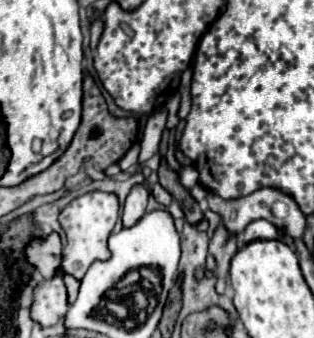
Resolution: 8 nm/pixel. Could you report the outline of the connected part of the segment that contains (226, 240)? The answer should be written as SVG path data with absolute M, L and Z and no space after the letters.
M223 226L217 228L215 236L209 242L209 254L215 258L217 268L215 268L215 278L217 278L217 292L225 294L227 288L227 270L229 270L229 260L231 256L237 252L237 248L233 246L237 244L237 238L231 236Z

